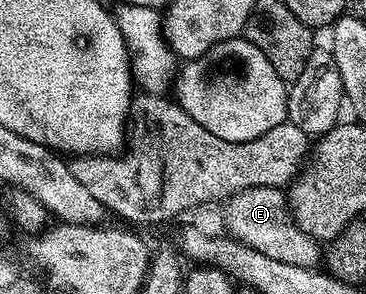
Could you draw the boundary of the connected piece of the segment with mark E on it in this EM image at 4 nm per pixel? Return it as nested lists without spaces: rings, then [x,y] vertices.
[[[252,187],[229,198],[221,206],[225,232],[234,240],[268,255],[268,259],[277,259],[280,263],[292,263],[292,267],[313,269],[323,260],[324,249],[313,241],[294,221],[290,213],[288,197],[282,189],[272,187]]]

